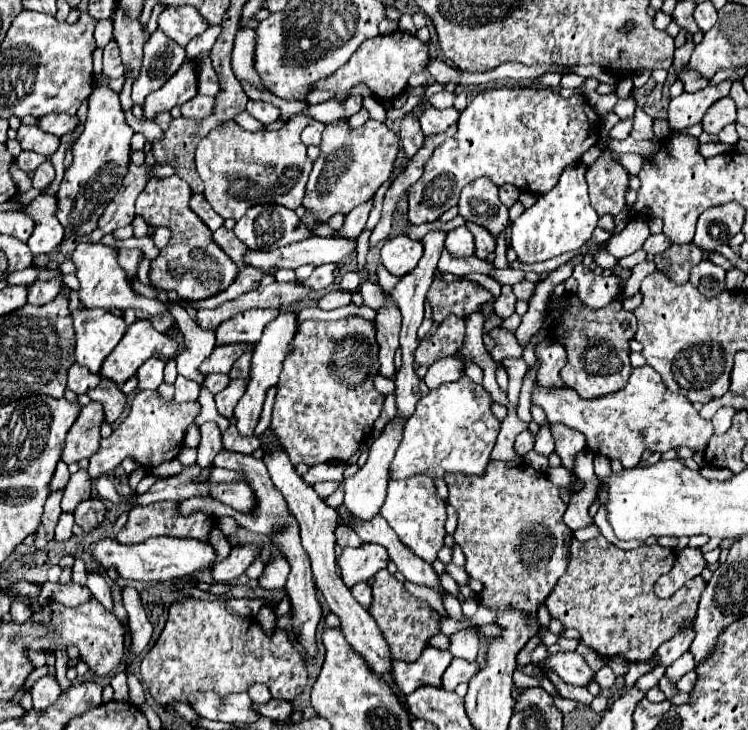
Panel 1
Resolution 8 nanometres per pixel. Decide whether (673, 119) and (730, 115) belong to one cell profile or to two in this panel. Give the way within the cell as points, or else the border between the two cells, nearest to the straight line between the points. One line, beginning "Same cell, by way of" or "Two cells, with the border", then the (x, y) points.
Two cells, with the border (701, 124), (704, 115), (707, 113), (707, 110), (711, 108), (711, 106), (715, 104), (716, 101), (719, 101), (720, 99), (729, 96)

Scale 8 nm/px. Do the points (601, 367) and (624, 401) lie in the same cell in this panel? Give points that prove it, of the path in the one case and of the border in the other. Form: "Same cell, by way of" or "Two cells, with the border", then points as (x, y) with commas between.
Two cells, with the border (564, 386), (575, 389), (578, 395), (584, 399), (597, 399), (598, 397), (604, 397), (604, 395), (617, 393), (624, 389), (633, 369)

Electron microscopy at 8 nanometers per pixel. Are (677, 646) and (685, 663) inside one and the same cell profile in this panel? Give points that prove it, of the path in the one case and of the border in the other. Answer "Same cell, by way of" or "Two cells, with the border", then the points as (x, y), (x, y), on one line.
Two cells, with the border (666, 668), (690, 650)

